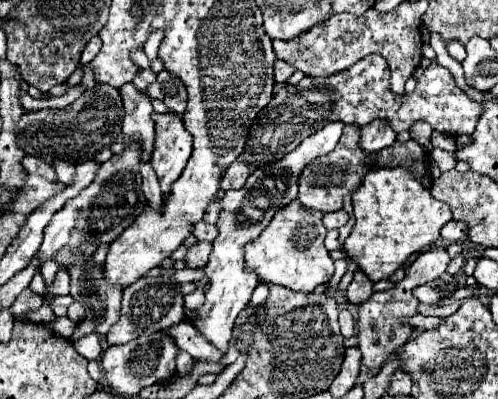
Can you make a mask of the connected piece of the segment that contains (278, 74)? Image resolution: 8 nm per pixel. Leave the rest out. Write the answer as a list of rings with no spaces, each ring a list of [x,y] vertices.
[[[281,60],[275,62],[275,82],[277,84],[285,84],[293,72],[295,68],[289,66],[289,62],[281,62]]]

